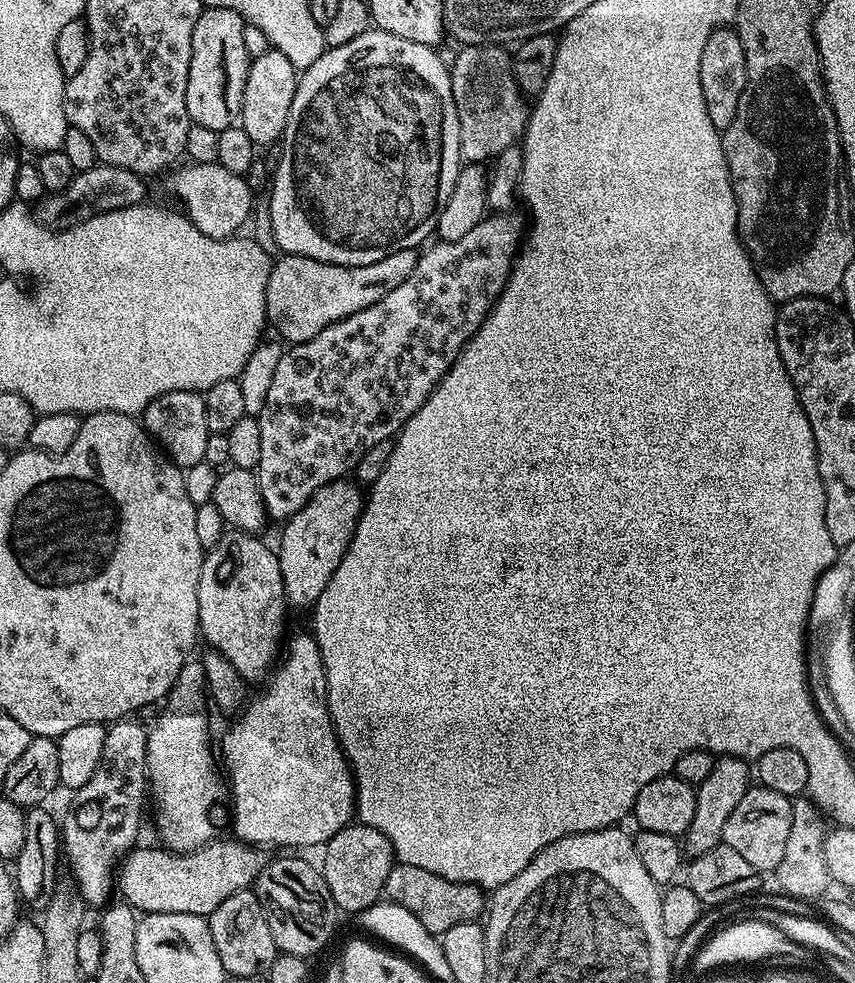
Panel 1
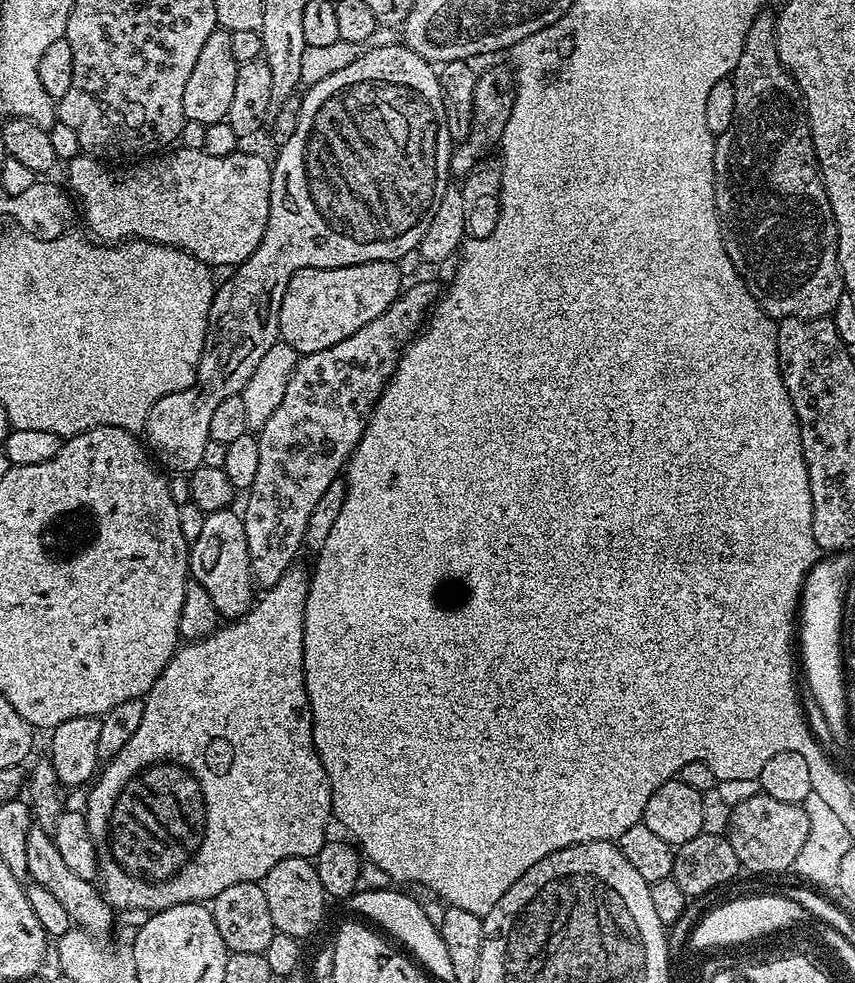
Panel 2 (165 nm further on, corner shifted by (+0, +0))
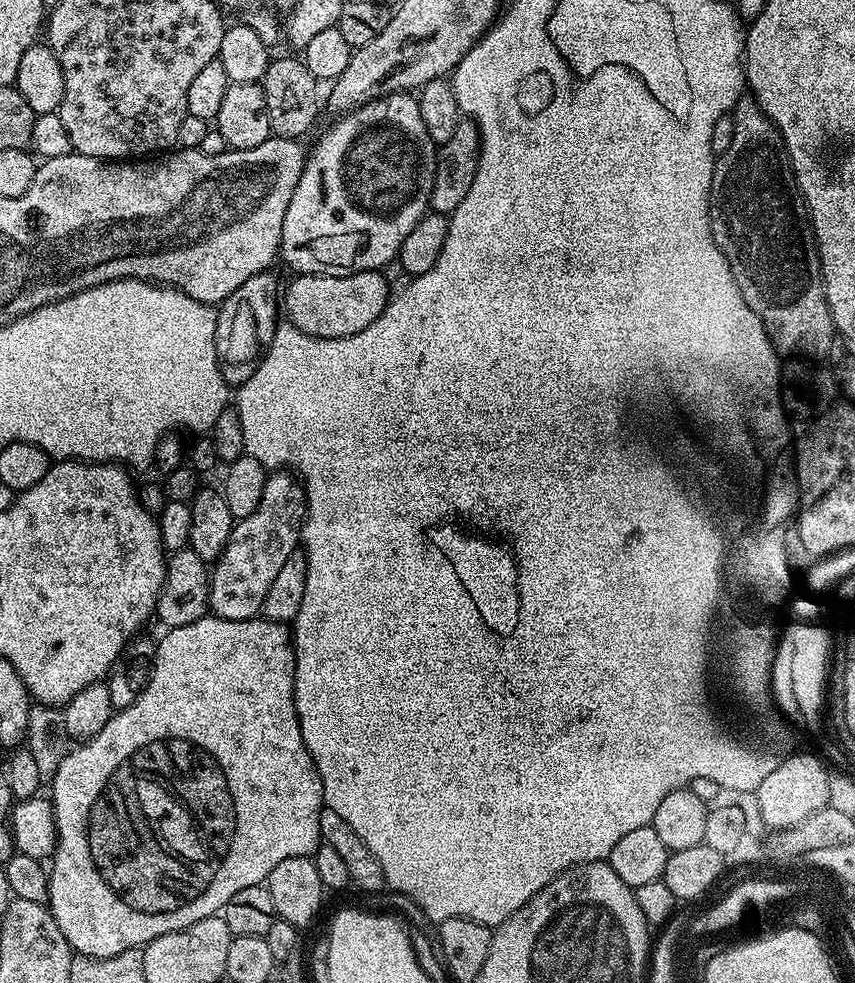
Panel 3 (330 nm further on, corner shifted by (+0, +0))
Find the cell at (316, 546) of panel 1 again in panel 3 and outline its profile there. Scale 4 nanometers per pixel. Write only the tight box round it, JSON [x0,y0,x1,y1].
[47,615,325,959]

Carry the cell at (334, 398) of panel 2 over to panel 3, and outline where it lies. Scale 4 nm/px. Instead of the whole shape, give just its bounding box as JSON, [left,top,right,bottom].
[208,470,305,620]

